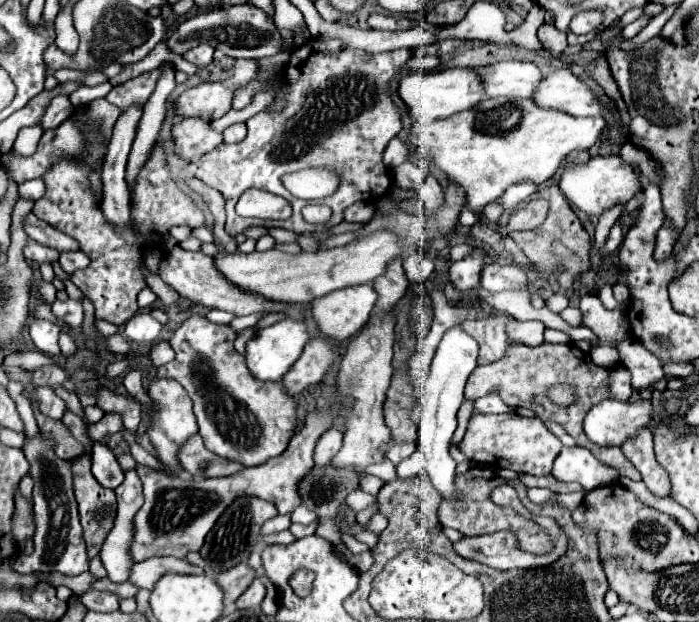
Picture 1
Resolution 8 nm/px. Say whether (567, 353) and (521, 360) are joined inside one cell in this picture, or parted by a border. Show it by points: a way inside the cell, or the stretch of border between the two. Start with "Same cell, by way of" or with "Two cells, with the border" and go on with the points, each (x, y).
Same cell, by way of (543, 348)

